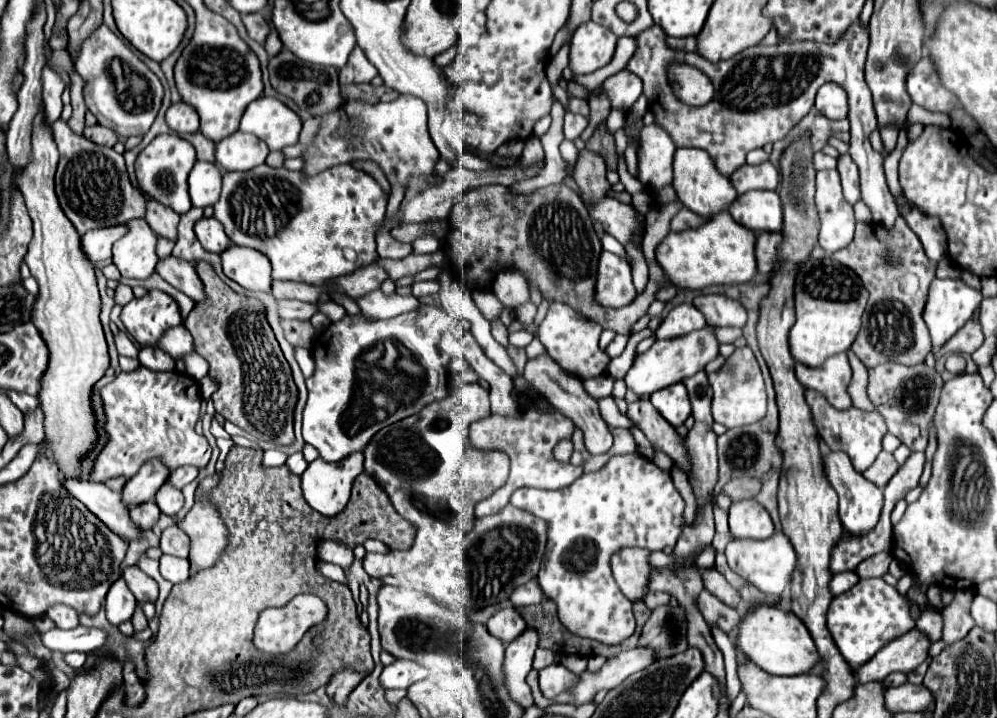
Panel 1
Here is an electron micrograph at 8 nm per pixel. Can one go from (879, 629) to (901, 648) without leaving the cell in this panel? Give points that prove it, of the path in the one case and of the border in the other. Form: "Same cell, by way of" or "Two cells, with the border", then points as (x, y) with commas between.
Two cells, with the border (862, 667), (883, 647), (888, 646), (895, 639), (901, 638), (901, 635), (909, 634), (909, 631), (916, 628)

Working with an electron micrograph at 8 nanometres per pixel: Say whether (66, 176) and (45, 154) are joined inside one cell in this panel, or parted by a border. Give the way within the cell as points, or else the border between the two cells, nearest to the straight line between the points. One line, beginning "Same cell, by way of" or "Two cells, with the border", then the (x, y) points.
Two cells, with the border (52, 122), (55, 143), (57, 143), (60, 153), (55, 175), (55, 191), (63, 213), (65, 213), (66, 218), (69, 219), (77, 230)

